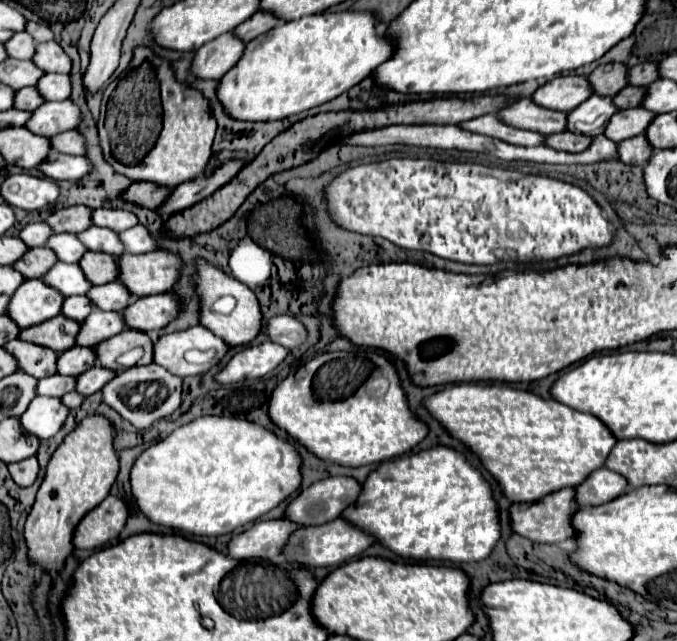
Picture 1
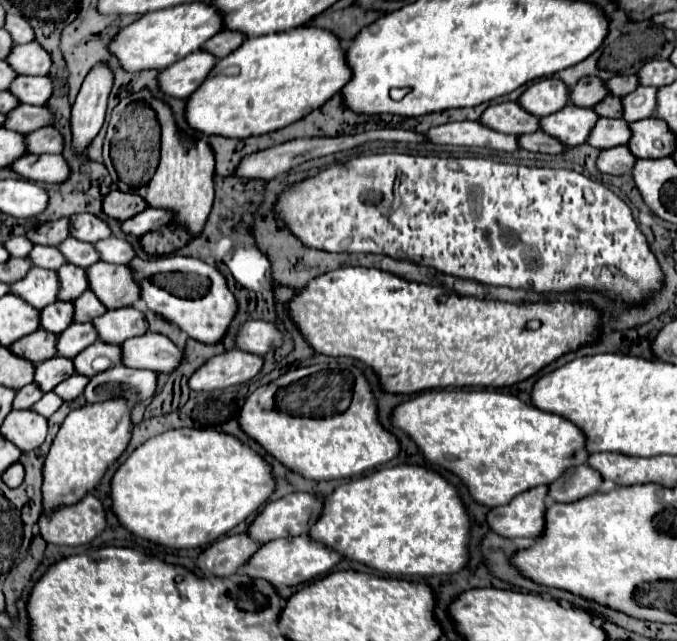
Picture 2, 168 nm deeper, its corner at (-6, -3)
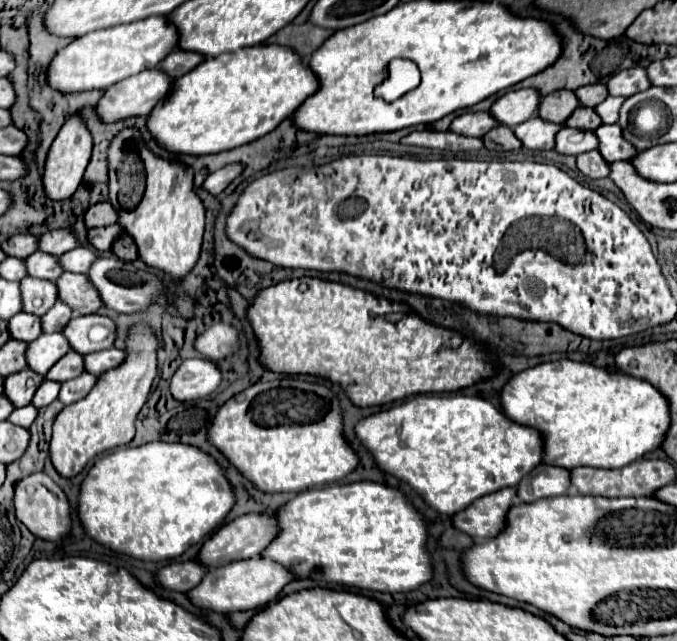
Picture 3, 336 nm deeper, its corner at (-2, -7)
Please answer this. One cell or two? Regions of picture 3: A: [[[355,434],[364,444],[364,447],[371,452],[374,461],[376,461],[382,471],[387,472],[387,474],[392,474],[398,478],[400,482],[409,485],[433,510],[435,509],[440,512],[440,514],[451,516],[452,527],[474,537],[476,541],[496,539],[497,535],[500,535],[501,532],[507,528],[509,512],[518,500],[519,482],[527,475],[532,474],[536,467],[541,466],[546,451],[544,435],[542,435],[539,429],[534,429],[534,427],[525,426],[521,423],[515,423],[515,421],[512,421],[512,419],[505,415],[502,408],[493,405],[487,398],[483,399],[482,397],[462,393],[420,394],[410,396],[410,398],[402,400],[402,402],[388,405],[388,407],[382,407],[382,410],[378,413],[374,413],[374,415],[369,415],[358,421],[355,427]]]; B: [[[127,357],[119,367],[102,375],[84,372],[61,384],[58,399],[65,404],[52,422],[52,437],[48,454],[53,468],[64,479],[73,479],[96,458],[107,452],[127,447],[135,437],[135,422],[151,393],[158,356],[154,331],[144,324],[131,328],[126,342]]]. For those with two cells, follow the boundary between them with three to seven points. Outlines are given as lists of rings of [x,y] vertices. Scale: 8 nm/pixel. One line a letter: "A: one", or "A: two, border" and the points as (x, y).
A: two, border (517, 488), (506, 486), (503, 489), (480, 496), (451, 516)
B: two, border (100, 376), (99, 380), (83, 398), (65, 406)

